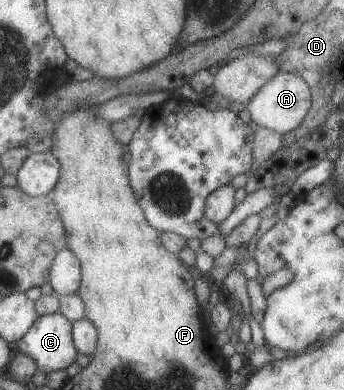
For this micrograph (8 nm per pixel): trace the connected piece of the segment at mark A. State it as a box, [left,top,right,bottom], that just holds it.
[244,69,311,135]

